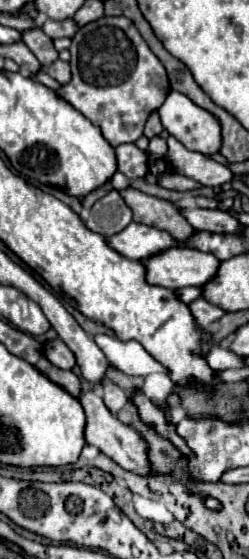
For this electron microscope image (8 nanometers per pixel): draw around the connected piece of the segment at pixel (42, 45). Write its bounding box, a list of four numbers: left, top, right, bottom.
[22,29,58,67]

